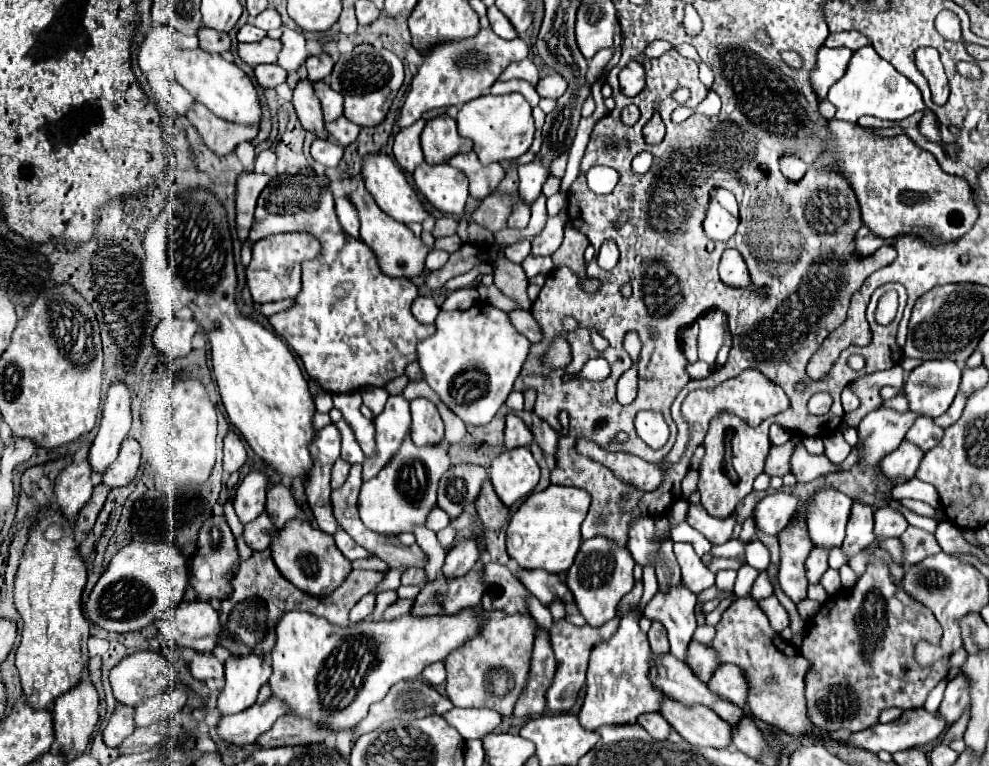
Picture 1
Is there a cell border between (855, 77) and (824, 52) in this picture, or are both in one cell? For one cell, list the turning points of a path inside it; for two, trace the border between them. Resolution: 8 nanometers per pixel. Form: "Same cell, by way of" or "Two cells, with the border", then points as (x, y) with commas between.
Two cells, with the border (827, 98), (829, 89), (847, 72), (849, 61), (854, 52)

